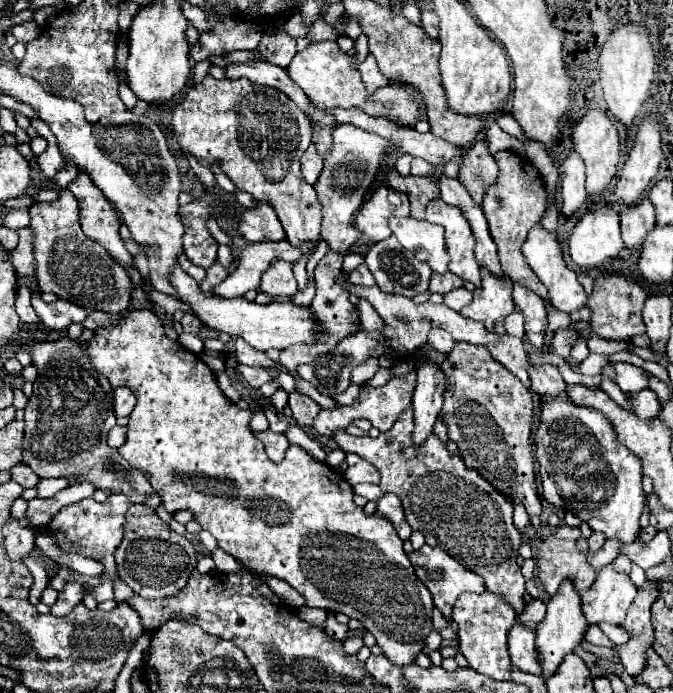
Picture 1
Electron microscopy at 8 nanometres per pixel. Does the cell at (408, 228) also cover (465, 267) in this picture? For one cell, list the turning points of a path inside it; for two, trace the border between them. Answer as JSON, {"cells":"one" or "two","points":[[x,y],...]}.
{"cells":"two","points":[[425,218],[430,223],[442,226],[443,230],[445,230],[444,239],[449,255],[448,271]]}

